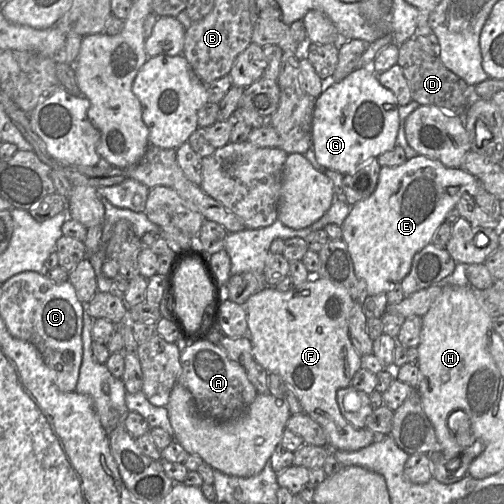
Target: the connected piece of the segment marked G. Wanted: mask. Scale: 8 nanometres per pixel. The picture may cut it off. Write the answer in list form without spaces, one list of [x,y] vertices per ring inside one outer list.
[[[365,68],[356,69],[341,81],[328,86],[315,98],[313,111],[311,148],[317,162],[329,170],[349,175],[355,173],[370,159],[392,150],[397,145],[398,107],[393,92],[383,87],[378,81],[377,75],[370,73]]]

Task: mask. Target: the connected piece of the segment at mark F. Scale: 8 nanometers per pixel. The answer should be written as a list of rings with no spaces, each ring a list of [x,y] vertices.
[[[309,273],[309,280],[287,292],[266,286],[243,304],[254,360],[268,373],[277,374],[286,382],[300,402],[303,412],[323,429],[328,441],[327,446],[332,452],[356,451],[387,436],[376,434],[366,427],[352,426],[342,415],[337,403],[337,391],[348,387],[355,373],[361,369],[361,356],[349,338],[349,317],[354,305],[355,301],[345,288],[320,278],[317,273]]]

